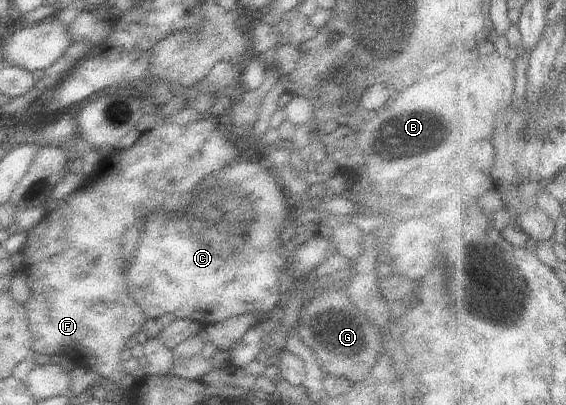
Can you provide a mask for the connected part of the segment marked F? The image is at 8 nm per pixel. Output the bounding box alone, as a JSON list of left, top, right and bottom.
[20,118,242,381]

